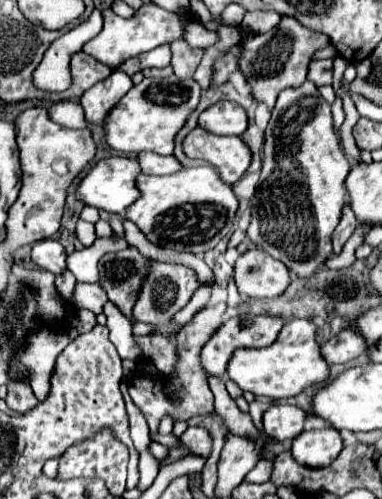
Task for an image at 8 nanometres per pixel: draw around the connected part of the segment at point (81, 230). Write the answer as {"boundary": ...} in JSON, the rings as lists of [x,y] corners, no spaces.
{"boundary":[[[79,219],[79,223],[77,223],[77,237],[79,237],[79,241],[85,247],[89,247],[95,241],[95,227],[93,227],[93,223],[87,223],[87,221]]]}

